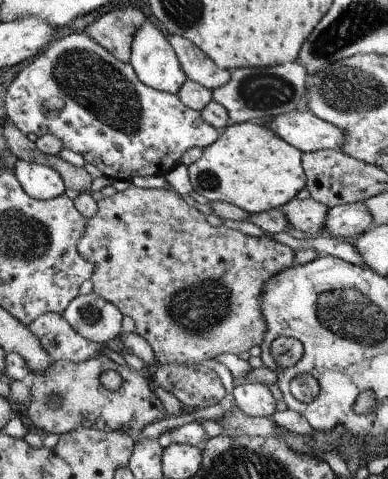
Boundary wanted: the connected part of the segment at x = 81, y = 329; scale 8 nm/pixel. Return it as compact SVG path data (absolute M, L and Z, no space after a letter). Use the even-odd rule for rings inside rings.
M93 291L74 297L61 316L78 335L97 344L106 344L122 333L120 310Z

